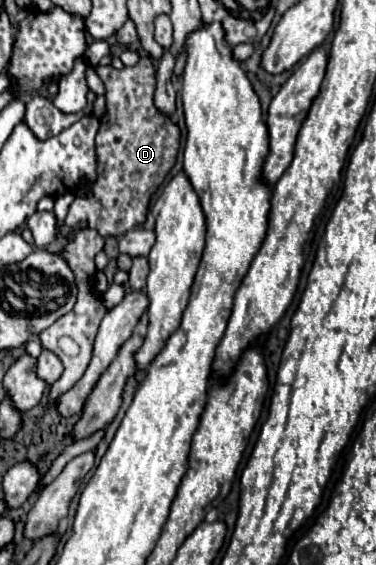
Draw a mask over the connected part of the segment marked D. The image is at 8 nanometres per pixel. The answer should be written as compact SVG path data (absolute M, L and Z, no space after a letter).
M140 55L134 67L124 69L96 67L96 73L106 87L106 113L100 119L96 135L98 179L90 187L92 193L86 197L76 195L66 217L66 227L74 229L80 223L96 229L102 237L118 237L146 221L152 195L176 163L180 129L154 105L156 69L150 57Z

